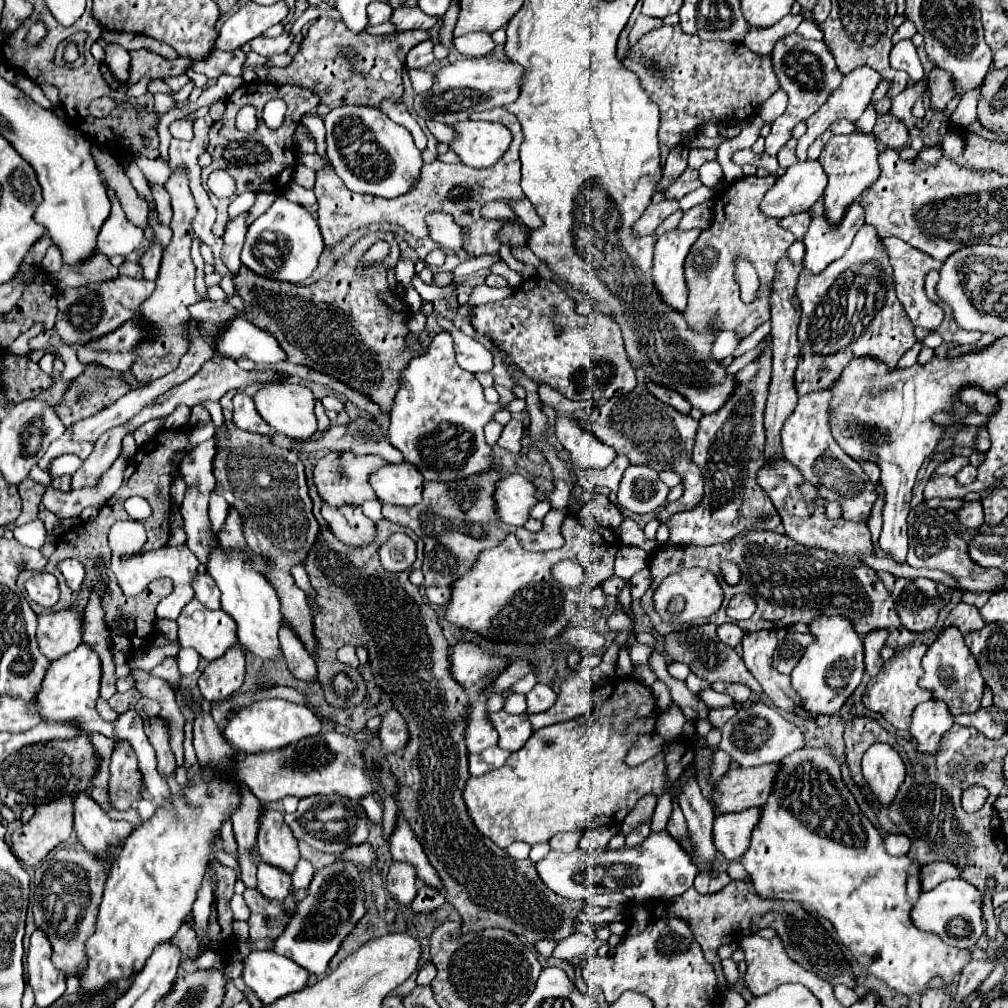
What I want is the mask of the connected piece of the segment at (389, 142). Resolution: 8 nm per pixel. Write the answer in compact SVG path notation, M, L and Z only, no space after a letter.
M343 105L331 109L323 121L327 129L327 159L351 191L391 199L403 195L411 181L419 177L423 161L411 133L393 123L377 107Z

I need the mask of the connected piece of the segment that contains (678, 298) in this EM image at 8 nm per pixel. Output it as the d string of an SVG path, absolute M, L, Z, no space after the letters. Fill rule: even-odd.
M671 229L655 243L653 259L653 281L661 289L663 299L673 307L683 311L687 305L687 283L683 273L683 261L699 237L701 229Z

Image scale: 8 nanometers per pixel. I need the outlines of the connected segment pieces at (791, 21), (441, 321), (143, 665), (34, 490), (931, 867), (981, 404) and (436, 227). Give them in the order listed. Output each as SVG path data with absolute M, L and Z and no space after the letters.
M799 11L797 15L791 15L791 13L789 13L787 17L783 17L783 21L777 21L773 27L765 29L765 33L757 33L755 29L749 29L749 33L747 33L747 37L745 37L743 43L745 43L753 53L757 53L757 55L767 55L767 53L771 53L775 41L781 39L781 37L785 37L787 33L795 31L803 19L805 19L805 17L803 17L803 11Z
M438 315L437 323L441 327L447 327L453 339L455 339L455 353L457 353L457 363L461 369L469 373L479 373L479 371L491 371L493 367L493 355L489 349L485 349L479 341L463 335L459 329L446 317Z
M176 641L166 647L139 649L139 653L133 653L133 655L131 655L131 661L127 661L127 665L129 665L131 671L133 671L133 669L149 671L149 669L157 667L165 657L178 655L179 649Z
M33 479L23 481L23 485L19 485L19 495L23 499L23 513L21 517L15 521L17 527L35 521L39 517L39 503L41 503L41 495L43 495L43 487L39 483L35 483Z
M935 861L935 863L923 865L923 869L921 869L923 891L931 891L939 883L943 883L947 879L959 879L959 877L961 877L961 869L955 867L953 863L945 863L945 861Z
M975 387L963 389L961 397L963 397L963 401L967 401L967 405L975 407L977 413L981 413L981 415L993 413L993 407L997 403L997 397L989 397L987 393L983 393L981 389L975 389Z
M433 211L425 217L429 237L443 249L443 251L459 251L461 245L461 229L455 225L455 219L449 213Z

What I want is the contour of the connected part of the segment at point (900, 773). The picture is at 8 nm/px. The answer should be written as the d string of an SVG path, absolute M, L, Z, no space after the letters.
M889 743L871 745L861 763L863 779L881 805L891 805L895 793L905 781L905 765Z

